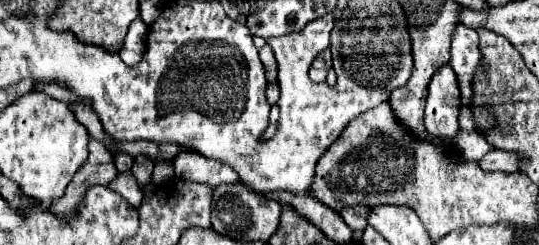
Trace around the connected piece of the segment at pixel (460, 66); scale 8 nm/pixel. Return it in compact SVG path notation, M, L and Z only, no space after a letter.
M458 23L452 35L450 67L454 69L458 87L462 91L462 107L468 107L472 99L472 79L480 67L480 49L476 31L470 31L470 27L464 27L462 23Z

